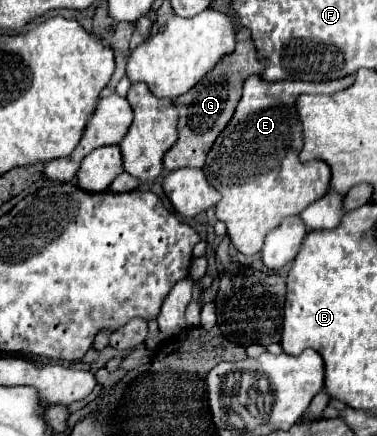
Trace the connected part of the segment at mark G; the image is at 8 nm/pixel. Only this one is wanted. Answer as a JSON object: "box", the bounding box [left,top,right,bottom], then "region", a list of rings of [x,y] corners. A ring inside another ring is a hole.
{"box":[163,31,263,171],"region":[[[245,31],[237,33],[235,51],[225,55],[195,87],[191,87],[185,95],[181,95],[179,99],[173,101],[179,111],[179,123],[177,123],[179,139],[163,157],[163,165],[167,171],[175,171],[181,167],[203,167],[205,155],[209,153],[213,141],[225,129],[225,125],[231,121],[231,117],[235,113],[235,107],[241,99],[245,79],[259,73],[261,69],[263,69],[263,65],[257,61],[255,45],[253,45],[249,33],[245,33]]]}

